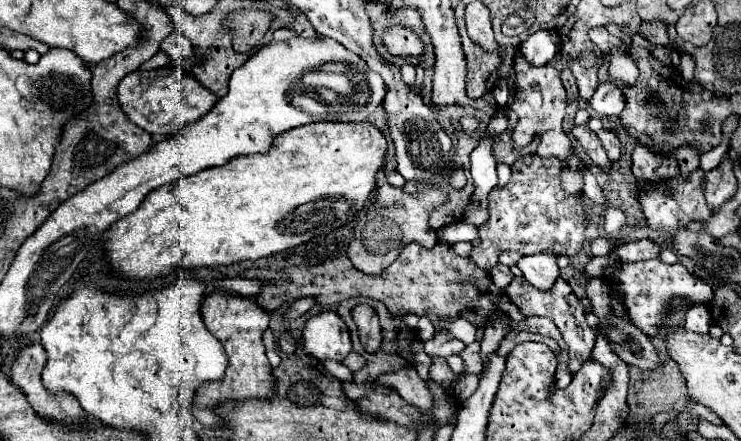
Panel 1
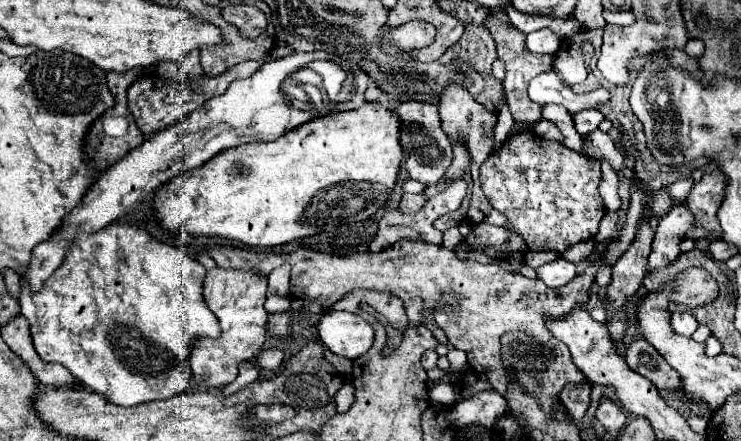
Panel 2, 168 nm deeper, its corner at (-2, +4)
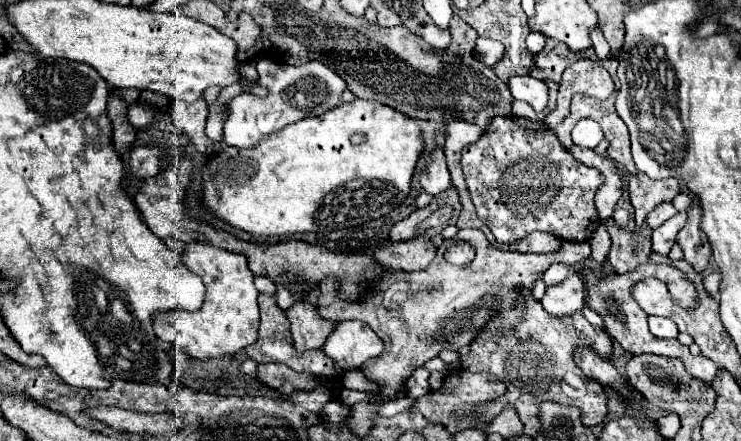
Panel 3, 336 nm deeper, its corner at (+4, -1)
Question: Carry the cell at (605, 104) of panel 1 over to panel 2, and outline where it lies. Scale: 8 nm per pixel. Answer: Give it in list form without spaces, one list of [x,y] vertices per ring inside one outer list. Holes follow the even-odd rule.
[[[545,72],[535,76],[529,82],[529,98],[541,106],[545,104],[561,104],[571,114],[587,110],[587,108],[599,108],[609,104],[609,90],[597,88],[587,94],[575,94],[567,84],[561,82],[561,78],[555,72]]]

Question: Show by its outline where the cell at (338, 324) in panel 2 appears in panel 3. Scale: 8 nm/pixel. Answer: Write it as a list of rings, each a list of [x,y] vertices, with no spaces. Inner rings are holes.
[[[343,321],[329,335],[327,343],[323,345],[323,351],[343,371],[351,371],[359,369],[367,359],[379,357],[383,351],[383,341],[365,323]]]

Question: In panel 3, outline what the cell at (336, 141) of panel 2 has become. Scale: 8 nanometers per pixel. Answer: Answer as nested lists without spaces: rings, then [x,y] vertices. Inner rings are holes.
[[[367,99],[339,103],[319,117],[305,117],[297,123],[285,125],[263,139],[263,143],[255,149],[223,147],[219,155],[213,155],[203,169],[203,205],[223,221],[253,235],[281,237],[305,231],[329,233],[355,227],[371,219],[381,219],[407,199],[413,171],[423,149],[425,143],[421,129],[417,121],[405,113]],[[357,131],[367,135],[363,145],[353,145],[349,141]]]

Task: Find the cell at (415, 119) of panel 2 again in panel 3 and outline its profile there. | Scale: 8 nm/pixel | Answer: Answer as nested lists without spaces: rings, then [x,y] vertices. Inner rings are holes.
[[[437,133],[437,145],[439,147],[433,151],[425,171],[421,173],[421,187],[431,195],[439,195],[451,187],[451,179],[443,155],[443,133]]]

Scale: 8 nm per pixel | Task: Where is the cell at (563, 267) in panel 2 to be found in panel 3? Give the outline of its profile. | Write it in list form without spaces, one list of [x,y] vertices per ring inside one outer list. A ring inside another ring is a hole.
[[[577,273],[569,275],[561,285],[547,287],[547,293],[541,301],[547,313],[555,317],[569,317],[585,307],[585,287]]]

